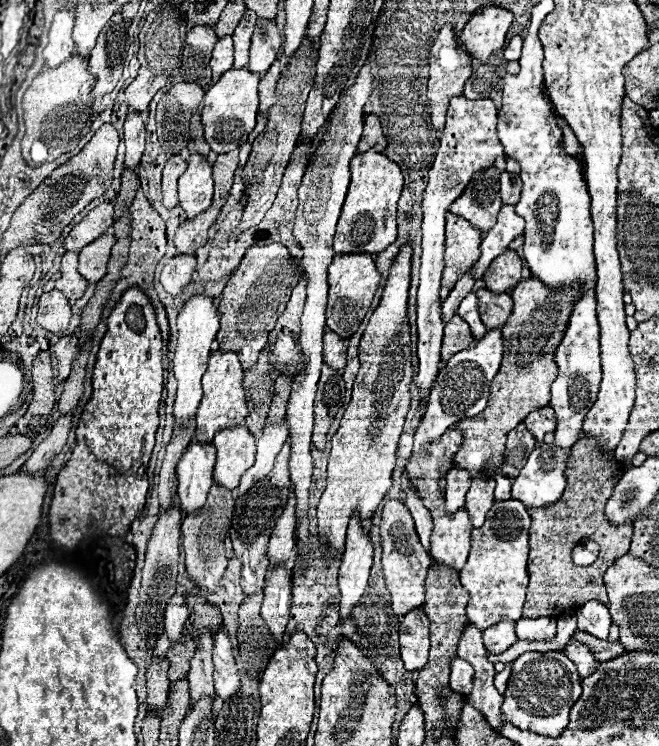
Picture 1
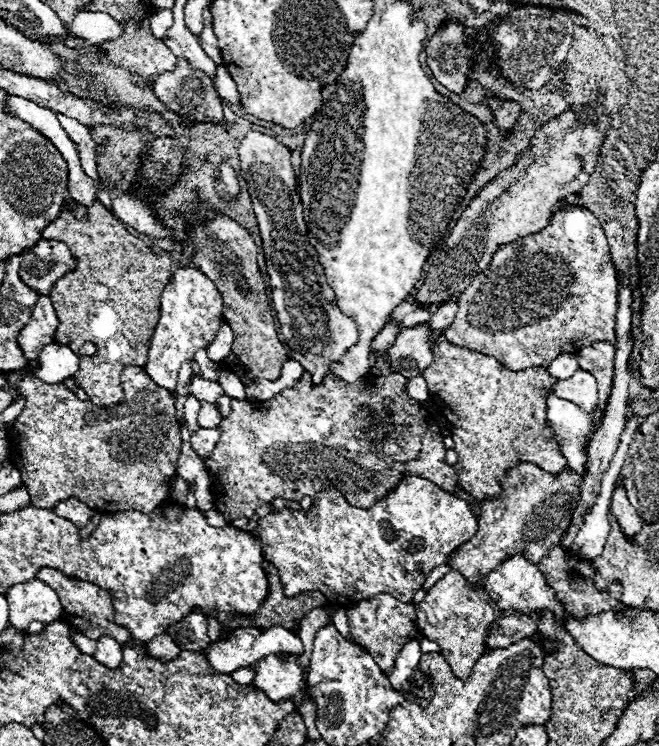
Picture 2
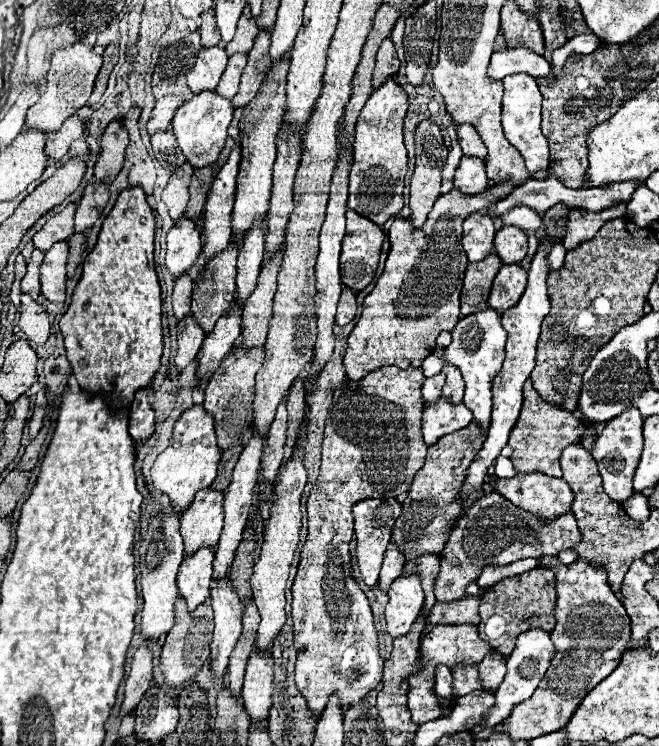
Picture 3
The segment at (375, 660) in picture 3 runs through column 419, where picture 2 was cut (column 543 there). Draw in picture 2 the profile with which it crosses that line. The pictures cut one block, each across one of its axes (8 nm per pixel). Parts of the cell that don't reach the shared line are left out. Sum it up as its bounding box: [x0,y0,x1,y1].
[422,342,568,502]

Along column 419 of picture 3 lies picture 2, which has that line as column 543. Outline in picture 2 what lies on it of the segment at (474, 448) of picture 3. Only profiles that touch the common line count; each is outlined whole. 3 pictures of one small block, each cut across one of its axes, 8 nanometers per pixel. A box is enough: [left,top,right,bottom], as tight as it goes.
[450,464,582,584]

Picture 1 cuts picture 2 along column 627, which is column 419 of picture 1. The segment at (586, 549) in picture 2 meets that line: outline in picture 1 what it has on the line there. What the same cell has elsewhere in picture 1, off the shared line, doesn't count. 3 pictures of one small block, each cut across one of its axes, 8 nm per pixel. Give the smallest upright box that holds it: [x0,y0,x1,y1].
[414,330,502,454]

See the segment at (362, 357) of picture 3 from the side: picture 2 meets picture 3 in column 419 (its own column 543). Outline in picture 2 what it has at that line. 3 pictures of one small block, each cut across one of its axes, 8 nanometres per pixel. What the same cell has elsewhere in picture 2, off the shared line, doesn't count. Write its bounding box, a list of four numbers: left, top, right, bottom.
[444,204,618,370]

